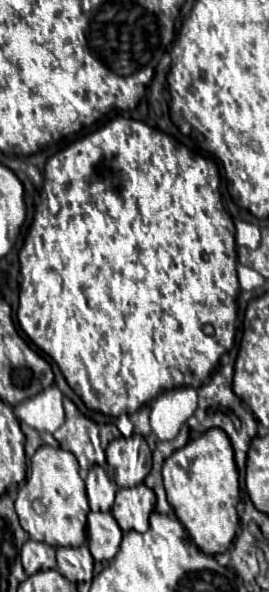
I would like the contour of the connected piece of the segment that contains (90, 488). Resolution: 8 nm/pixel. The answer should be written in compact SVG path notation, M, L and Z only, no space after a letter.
M93 465L89 469L85 485L87 485L87 497L89 497L91 511L109 511L119 487L105 469L99 465Z

